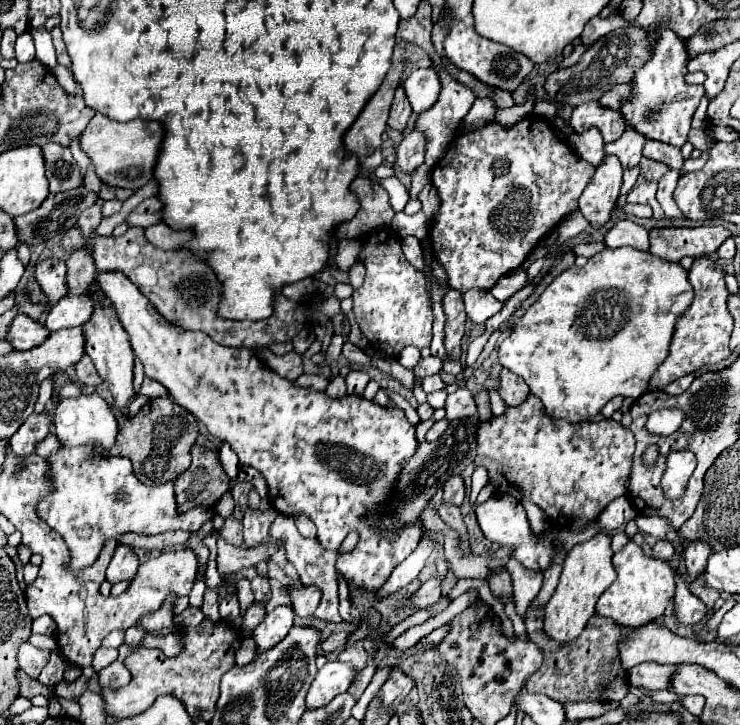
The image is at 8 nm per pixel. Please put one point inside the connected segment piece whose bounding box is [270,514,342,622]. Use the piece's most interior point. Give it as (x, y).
(315, 565)

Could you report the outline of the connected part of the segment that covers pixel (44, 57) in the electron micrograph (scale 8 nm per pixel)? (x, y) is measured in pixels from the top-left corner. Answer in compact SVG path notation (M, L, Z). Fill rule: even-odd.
M43 27L37 30L31 29L30 33L34 40L36 58L53 70L56 67L57 57L50 32Z

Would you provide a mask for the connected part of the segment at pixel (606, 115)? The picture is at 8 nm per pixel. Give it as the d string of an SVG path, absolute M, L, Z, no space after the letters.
M596 100L576 106L570 116L570 124L572 124L574 132L584 132L586 128L596 126L602 132L604 142L618 140L622 136L622 132L626 130L626 120L622 118L622 112L604 108Z

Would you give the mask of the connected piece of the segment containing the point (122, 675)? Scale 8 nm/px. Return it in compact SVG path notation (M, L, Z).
M124 643L119 648L118 660L114 660L110 666L102 668L98 672L98 688L100 690L118 690L122 686L128 686L130 674L124 666L124 658L132 652L131 646Z

